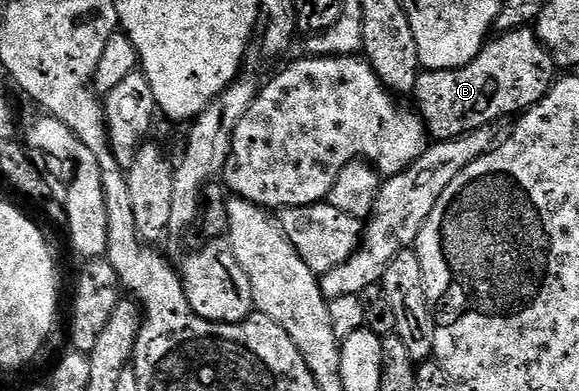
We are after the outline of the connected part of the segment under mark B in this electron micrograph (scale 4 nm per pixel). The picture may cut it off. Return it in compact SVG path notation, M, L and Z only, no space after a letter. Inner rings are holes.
M518 27L515 31L503 31L495 34L493 38L482 46L480 53L474 58L474 60L472 60L472 62L470 62L470 64L468 64L467 67L444 69L443 71L419 70L418 80L416 81L416 85L412 92L412 99L415 99L415 101L418 102L418 104L416 104L416 110L418 114L422 116L422 122L426 124L426 130L431 140L441 141L443 139L455 139L464 133L475 131L477 127L497 124L497 119L502 119L505 115L511 115L511 117L514 117L523 111L527 111L529 107L534 107L546 94L549 93L550 88L554 86L556 82L556 74L554 75L554 71L556 72L554 59L548 53L548 49L545 45L539 41L537 30L531 29L530 27Z

